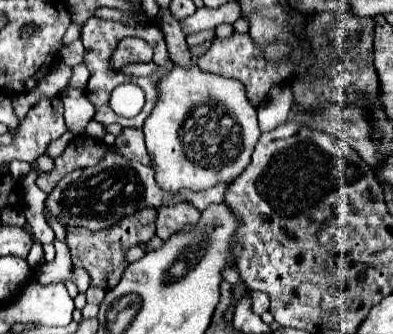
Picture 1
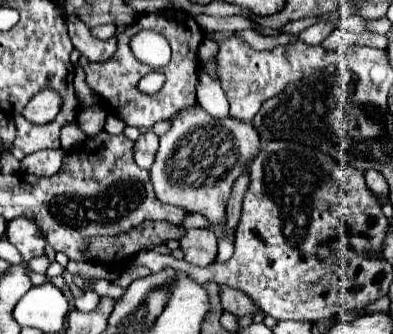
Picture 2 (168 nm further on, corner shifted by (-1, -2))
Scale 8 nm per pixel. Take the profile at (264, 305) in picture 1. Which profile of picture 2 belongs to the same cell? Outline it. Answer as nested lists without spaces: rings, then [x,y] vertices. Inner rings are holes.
[[[220,286],[220,304],[226,312],[234,316],[246,316],[252,312],[258,312],[260,308],[240,290],[232,290],[228,286]]]

